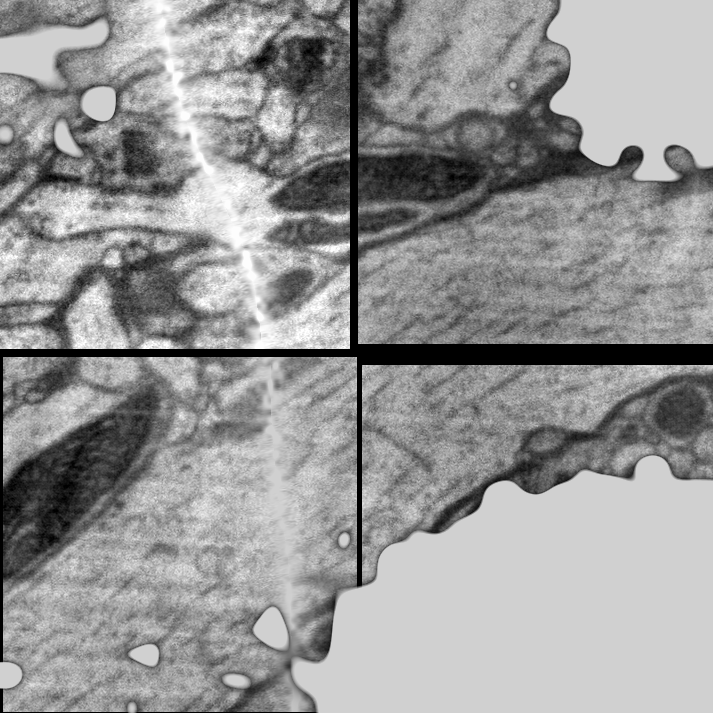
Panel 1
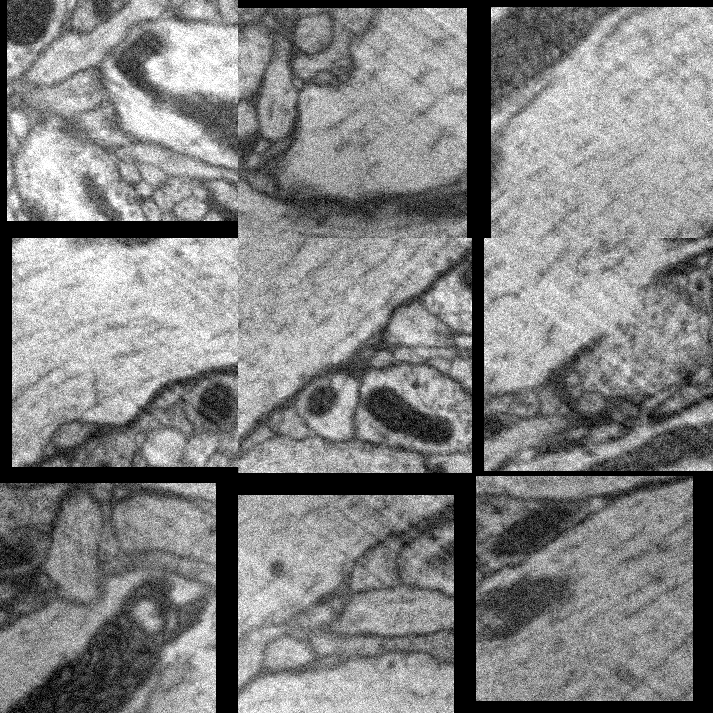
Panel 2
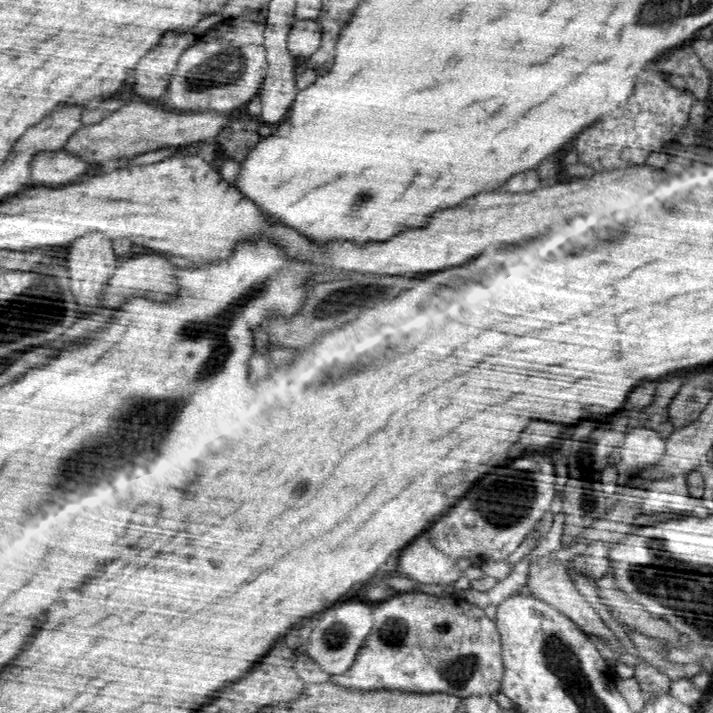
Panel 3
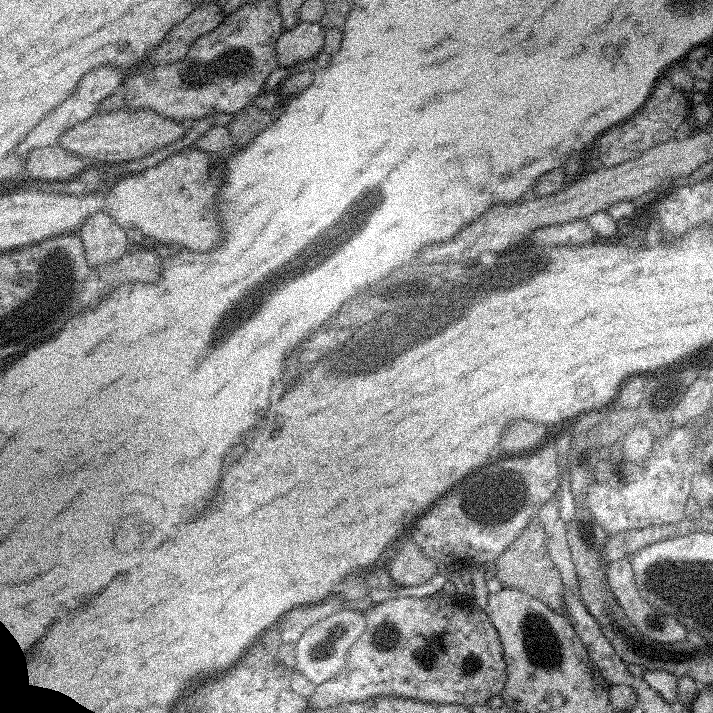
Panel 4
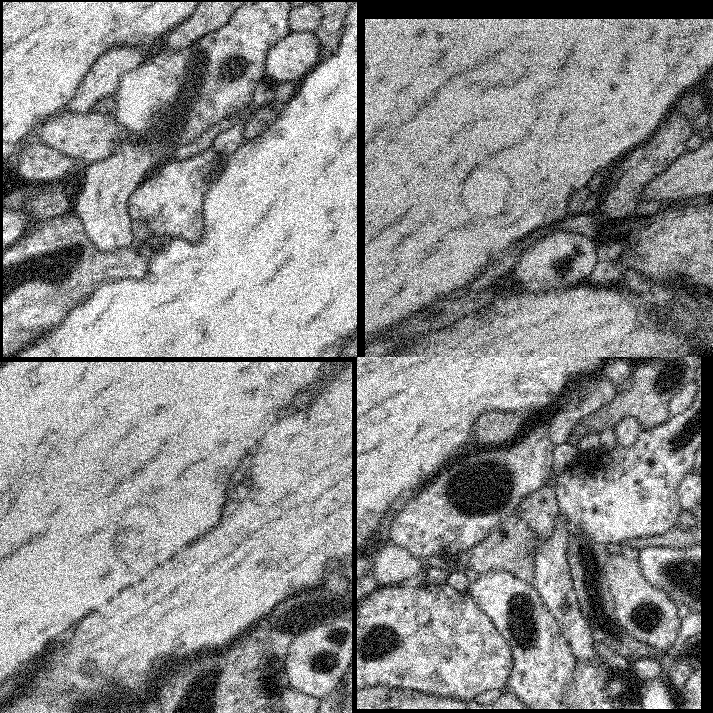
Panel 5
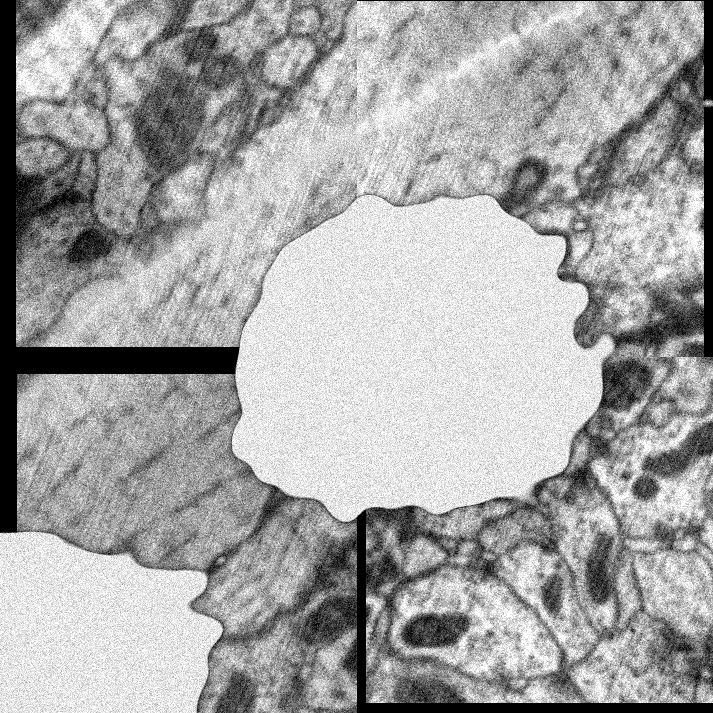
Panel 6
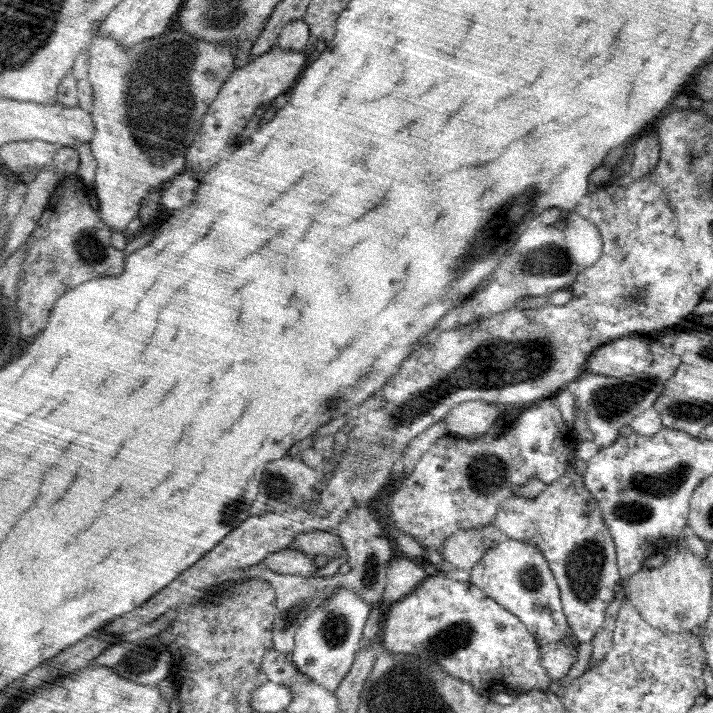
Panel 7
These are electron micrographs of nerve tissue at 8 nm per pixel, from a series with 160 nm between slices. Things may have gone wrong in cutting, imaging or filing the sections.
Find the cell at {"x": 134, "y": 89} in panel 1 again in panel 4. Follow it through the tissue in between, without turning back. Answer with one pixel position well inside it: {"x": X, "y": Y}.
{"x": 177, "y": 44}

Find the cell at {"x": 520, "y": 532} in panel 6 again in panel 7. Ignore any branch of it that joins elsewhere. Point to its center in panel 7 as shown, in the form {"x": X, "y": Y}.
{"x": 464, "y": 549}

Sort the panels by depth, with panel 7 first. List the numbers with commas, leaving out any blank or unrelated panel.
7, 6, 5, 4, 3, 2, 1

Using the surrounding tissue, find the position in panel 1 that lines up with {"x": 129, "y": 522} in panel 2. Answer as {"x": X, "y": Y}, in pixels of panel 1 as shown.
{"x": 146, "y": 281}

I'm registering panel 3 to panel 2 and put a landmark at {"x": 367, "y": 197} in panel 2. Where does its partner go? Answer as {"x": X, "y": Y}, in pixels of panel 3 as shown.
{"x": 367, "y": 194}

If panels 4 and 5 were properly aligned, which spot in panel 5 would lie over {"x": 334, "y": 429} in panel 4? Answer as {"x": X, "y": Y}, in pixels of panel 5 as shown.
{"x": 329, "y": 434}

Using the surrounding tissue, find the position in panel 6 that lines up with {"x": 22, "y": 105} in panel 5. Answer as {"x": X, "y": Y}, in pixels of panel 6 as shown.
{"x": 26, "y": 100}

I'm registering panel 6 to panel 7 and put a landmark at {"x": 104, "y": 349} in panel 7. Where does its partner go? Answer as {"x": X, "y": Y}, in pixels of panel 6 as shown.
{"x": 128, "y": 333}

